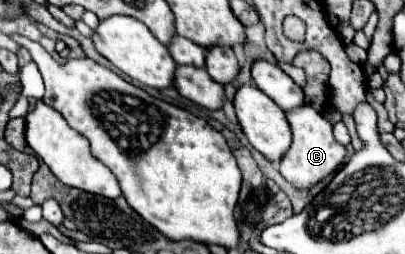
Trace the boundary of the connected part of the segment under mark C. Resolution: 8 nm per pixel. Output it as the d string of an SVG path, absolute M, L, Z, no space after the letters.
M302 106L302 108L290 110L290 112L286 112L286 118L290 122L294 138L292 138L292 146L284 154L278 170L294 188L310 190L322 178L330 178L342 168L344 156L346 156L346 146L336 142L336 138L332 134L332 124L328 120L324 120L322 114L316 112L312 106Z

